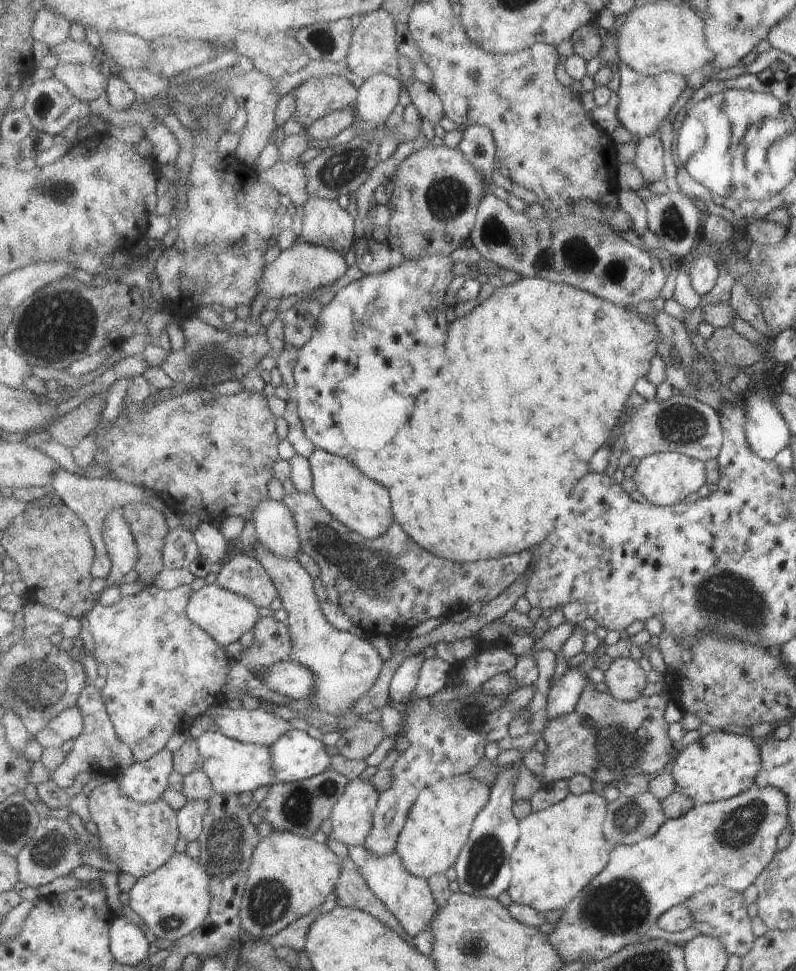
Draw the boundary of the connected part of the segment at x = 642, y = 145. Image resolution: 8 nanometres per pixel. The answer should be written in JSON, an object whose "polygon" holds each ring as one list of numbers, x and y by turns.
{"polygon":[[660,134,642,139,638,145,638,158,635,164,644,173,646,180,651,182,667,180,664,162,666,152]]}

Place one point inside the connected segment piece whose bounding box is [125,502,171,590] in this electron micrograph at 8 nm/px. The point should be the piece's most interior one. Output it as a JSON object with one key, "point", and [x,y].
{"point":[149,525]}

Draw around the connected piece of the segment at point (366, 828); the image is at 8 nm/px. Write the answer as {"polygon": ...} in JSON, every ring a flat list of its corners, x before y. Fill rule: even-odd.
{"polygon":[[354,779,342,800,333,808,333,830,328,838,342,842,349,849,365,845,375,830,375,816,381,796,381,790,371,779]]}

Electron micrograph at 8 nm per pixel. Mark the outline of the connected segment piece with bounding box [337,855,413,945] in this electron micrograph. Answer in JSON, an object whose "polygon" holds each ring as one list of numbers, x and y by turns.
{"polygon":[[350,855,342,859,342,862,343,875,337,887,338,906,354,907,371,913,392,930,400,933,400,936,403,936,412,945,412,939,407,935,407,930,387,907,387,904,384,904,371,889,366,877,361,873,359,864,354,862]]}

